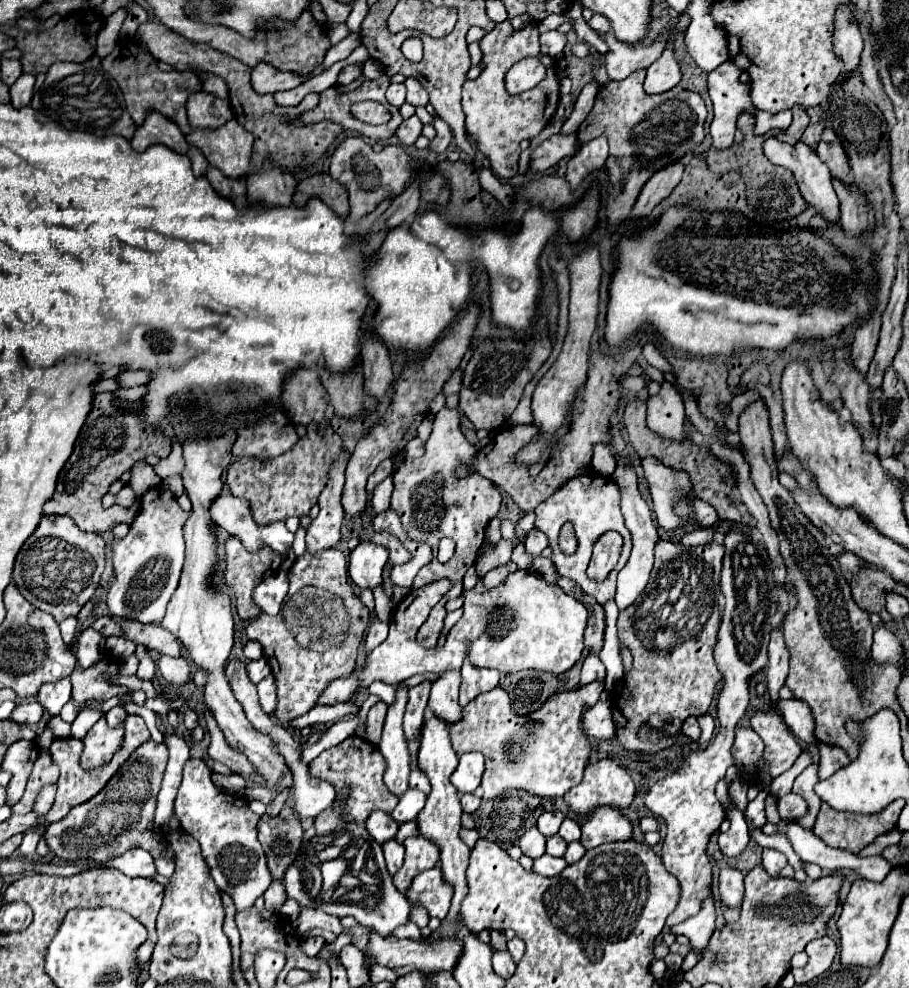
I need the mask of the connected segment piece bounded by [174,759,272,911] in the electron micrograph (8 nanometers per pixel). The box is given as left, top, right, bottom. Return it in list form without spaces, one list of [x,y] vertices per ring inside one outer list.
[[[190,759],[184,767],[184,779],[176,795],[174,811],[180,825],[200,843],[218,889],[234,899],[236,911],[246,911],[254,907],[254,901],[262,897],[272,883],[256,831],[260,815],[250,811],[242,795],[228,793],[214,785],[210,775],[212,771],[202,759]]]

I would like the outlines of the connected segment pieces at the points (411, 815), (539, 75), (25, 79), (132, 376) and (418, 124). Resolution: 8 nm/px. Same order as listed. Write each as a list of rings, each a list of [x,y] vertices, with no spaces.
[[[408,789],[402,797],[400,803],[394,807],[394,811],[390,813],[394,817],[396,823],[406,823],[410,819],[416,819],[416,815],[422,811],[426,803],[426,795],[422,791],[416,789]]]
[[[536,59],[520,61],[520,65],[514,65],[506,73],[506,89],[508,93],[522,93],[526,89],[532,89],[538,85],[546,75],[546,67]]]
[[[20,75],[18,81],[10,87],[10,95],[12,95],[12,105],[16,109],[20,107],[26,107],[32,99],[32,87],[34,87],[34,75]]]
[[[146,370],[127,371],[117,375],[117,382],[121,388],[145,385],[150,380],[150,372]]]
[[[412,115],[410,119],[404,119],[402,125],[396,129],[396,137],[398,137],[404,145],[412,145],[412,143],[418,139],[420,131],[422,131],[422,121],[420,121],[416,115]]]

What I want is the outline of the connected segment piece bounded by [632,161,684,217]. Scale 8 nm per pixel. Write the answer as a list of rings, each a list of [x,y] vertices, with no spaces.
[[[672,161],[670,165],[666,165],[666,169],[660,169],[658,173],[654,173],[654,177],[650,177],[650,181],[646,181],[646,185],[642,187],[642,193],[638,195],[638,201],[634,203],[634,209],[632,209],[632,217],[650,215],[652,209],[664,197],[668,197],[670,191],[678,185],[682,173],[684,173],[682,161]]]

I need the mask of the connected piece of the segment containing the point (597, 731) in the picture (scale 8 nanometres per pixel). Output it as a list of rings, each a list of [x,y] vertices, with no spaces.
[[[604,689],[598,703],[594,707],[586,709],[586,713],[582,717],[584,731],[596,739],[614,739],[616,737],[616,725],[614,725],[612,709],[610,709],[610,693],[612,691]]]

